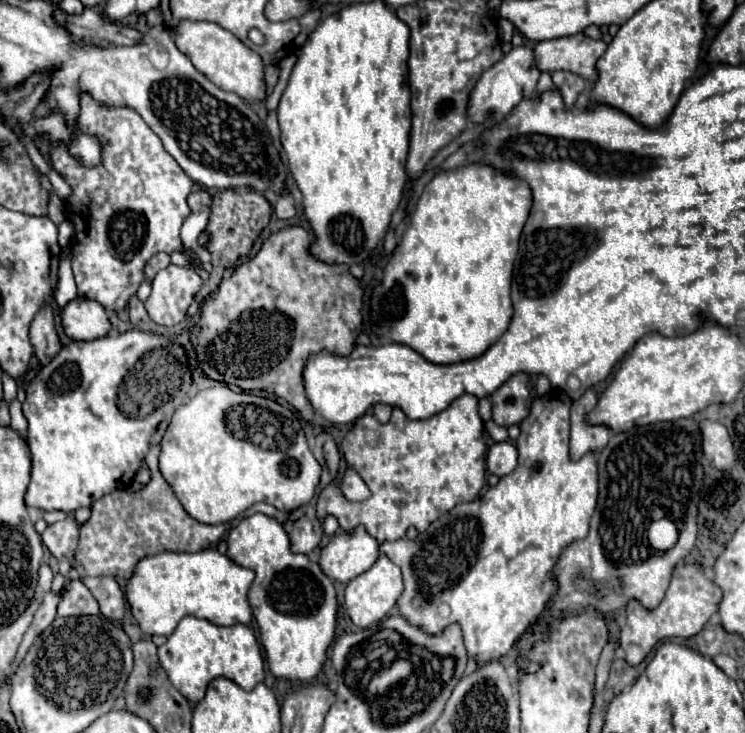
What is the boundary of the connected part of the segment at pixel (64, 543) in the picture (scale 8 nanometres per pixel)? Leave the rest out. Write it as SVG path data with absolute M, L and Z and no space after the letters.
M68 516L62 522L50 524L42 532L42 542L58 560L66 557L69 562L74 562L74 548L78 542L78 524L74 516Z

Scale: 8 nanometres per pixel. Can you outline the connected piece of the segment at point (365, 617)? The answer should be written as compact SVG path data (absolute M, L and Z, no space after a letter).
M380 554L370 570L348 582L344 592L344 608L356 626L368 628L372 624L378 624L392 610L400 594L402 594L402 572L388 556Z

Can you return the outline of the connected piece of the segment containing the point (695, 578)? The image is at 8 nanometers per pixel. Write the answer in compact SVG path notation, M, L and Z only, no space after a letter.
M698 564L674 566L666 596L656 608L648 610L638 600L632 600L626 606L624 610L626 624L620 630L620 646L626 652L626 662L632 666L640 664L648 656L648 652L656 646L656 642L662 638L672 638L672 636L690 638L698 634L706 626L710 616L718 610L720 600L722 600L722 590L718 588L718 584L714 584L704 576L702 566Z

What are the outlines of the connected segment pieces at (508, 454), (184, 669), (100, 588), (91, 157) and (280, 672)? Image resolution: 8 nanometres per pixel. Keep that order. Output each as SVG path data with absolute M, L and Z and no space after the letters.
M506 440L506 442L498 442L492 444L488 450L488 470L496 476L506 476L516 468L516 460L518 460L518 452L516 446Z
M186 616L178 622L172 636L158 648L158 660L174 688L178 688L190 702L202 700L208 682L218 676L230 678L244 690L252 690L264 680L264 660L260 646L256 642L254 630L246 624L216 626L208 620Z
M98 576L98 578L82 578L82 582L86 584L86 588L90 588L90 592L100 604L100 612L106 618L122 620L126 602L124 602L124 592L114 578Z
M76 134L76 138L70 144L70 154L78 156L86 166L94 166L100 160L100 144L92 136Z
M252 514L244 520L240 520L234 528L228 532L228 552L226 556L234 560L238 566L250 568L256 572L256 578L248 592L248 602L252 606L252 614L260 628L262 646L266 650L266 660L270 666L270 672L276 678L290 680L290 682L310 682L314 680L328 658L328 648L334 642L336 636L336 588L334 582L322 572L320 566L312 562L306 554L294 554L290 550L288 534L284 532L282 524L266 514Z

